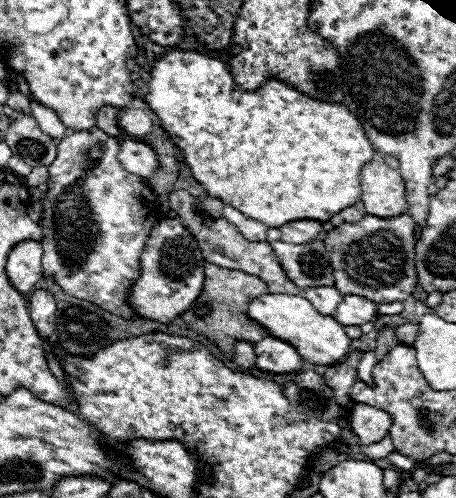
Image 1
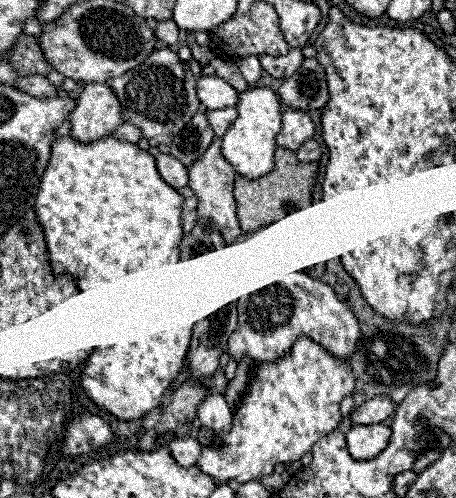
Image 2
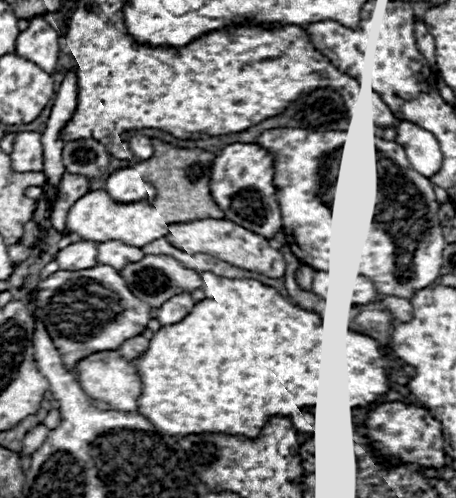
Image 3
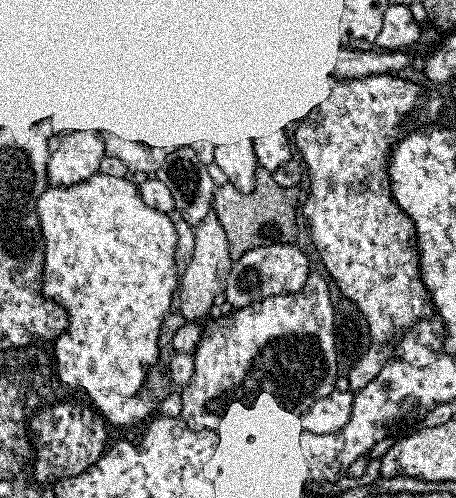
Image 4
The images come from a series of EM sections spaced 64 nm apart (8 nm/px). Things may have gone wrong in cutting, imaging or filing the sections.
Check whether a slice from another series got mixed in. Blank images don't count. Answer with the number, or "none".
none

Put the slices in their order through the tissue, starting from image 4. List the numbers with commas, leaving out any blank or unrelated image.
4, 3, 1, 2

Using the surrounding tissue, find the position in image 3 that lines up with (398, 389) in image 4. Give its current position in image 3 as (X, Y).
(393, 76)

